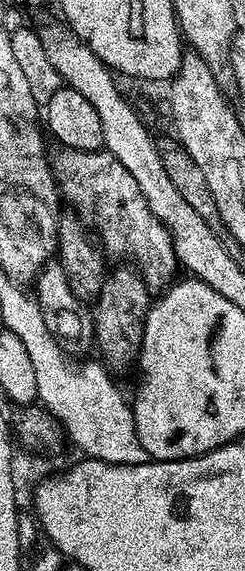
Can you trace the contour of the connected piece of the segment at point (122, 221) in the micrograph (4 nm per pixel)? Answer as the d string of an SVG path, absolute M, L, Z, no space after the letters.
M56 148L56 153L50 154L51 171L55 175L55 184L59 186L62 200L67 201L72 210L78 213L88 226L97 234L97 240L103 246L104 254L108 258L120 257L120 262L130 262L137 270L148 290L162 291L176 280L177 260L175 248L171 242L171 232L153 215L149 209L149 203L145 203L145 195L141 195L141 187L137 187L137 179L117 163L117 159L106 149L89 151L77 151L76 149Z

